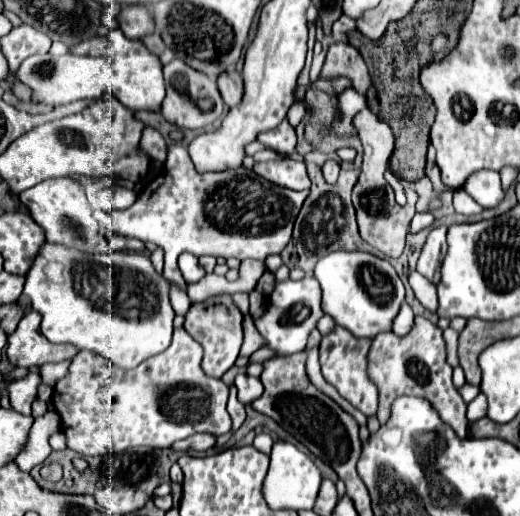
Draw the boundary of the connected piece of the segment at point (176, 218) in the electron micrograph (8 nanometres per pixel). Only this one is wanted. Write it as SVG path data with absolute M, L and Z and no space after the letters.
M168 144L168 158L162 166L158 180L146 184L138 196L138 200L126 210L112 210L110 214L100 212L96 222L102 234L110 236L126 236L138 238L142 242L154 242L164 250L164 278L180 282L182 274L178 270L178 256L182 252L190 252L194 256L222 256L222 258L254 258L264 260L268 254L280 254L282 248L288 244L294 220L306 200L308 190L296 192L284 186L272 184L258 176L254 170L246 170L244 166L226 172L204 172L200 174L188 154L188 148L182 144Z

